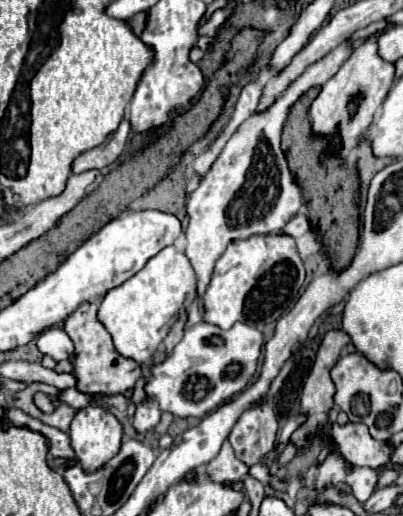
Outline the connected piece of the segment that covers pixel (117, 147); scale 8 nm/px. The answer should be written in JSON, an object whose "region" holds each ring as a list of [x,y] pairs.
{"region":[[[123,120],[119,124],[119,128],[101,144],[101,146],[95,146],[83,154],[79,154],[75,158],[75,162],[71,164],[71,170],[75,174],[81,174],[85,170],[103,170],[111,164],[117,162],[117,158],[121,156],[125,144],[127,144],[127,136],[129,136],[131,128],[129,128],[129,122]]]}

